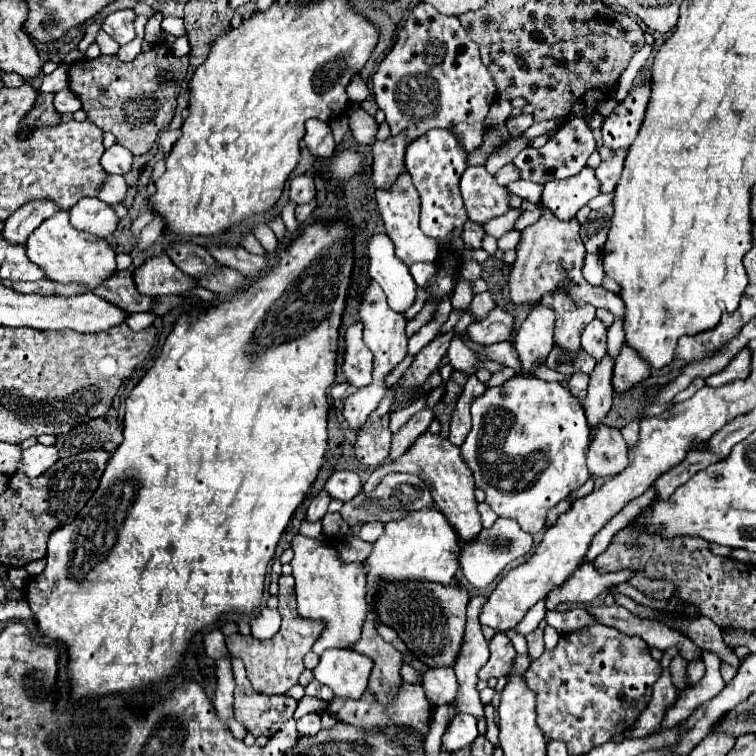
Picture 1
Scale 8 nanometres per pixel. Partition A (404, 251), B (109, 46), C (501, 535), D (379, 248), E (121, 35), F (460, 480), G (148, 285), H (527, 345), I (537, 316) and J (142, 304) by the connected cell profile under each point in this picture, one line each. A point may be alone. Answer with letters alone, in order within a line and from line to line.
A
B
C
D
E
F
G
H I
J

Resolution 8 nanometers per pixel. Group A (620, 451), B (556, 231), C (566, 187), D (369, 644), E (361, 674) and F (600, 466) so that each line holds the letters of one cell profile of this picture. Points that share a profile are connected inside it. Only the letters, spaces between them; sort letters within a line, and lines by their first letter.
A F
B
C
D
E

